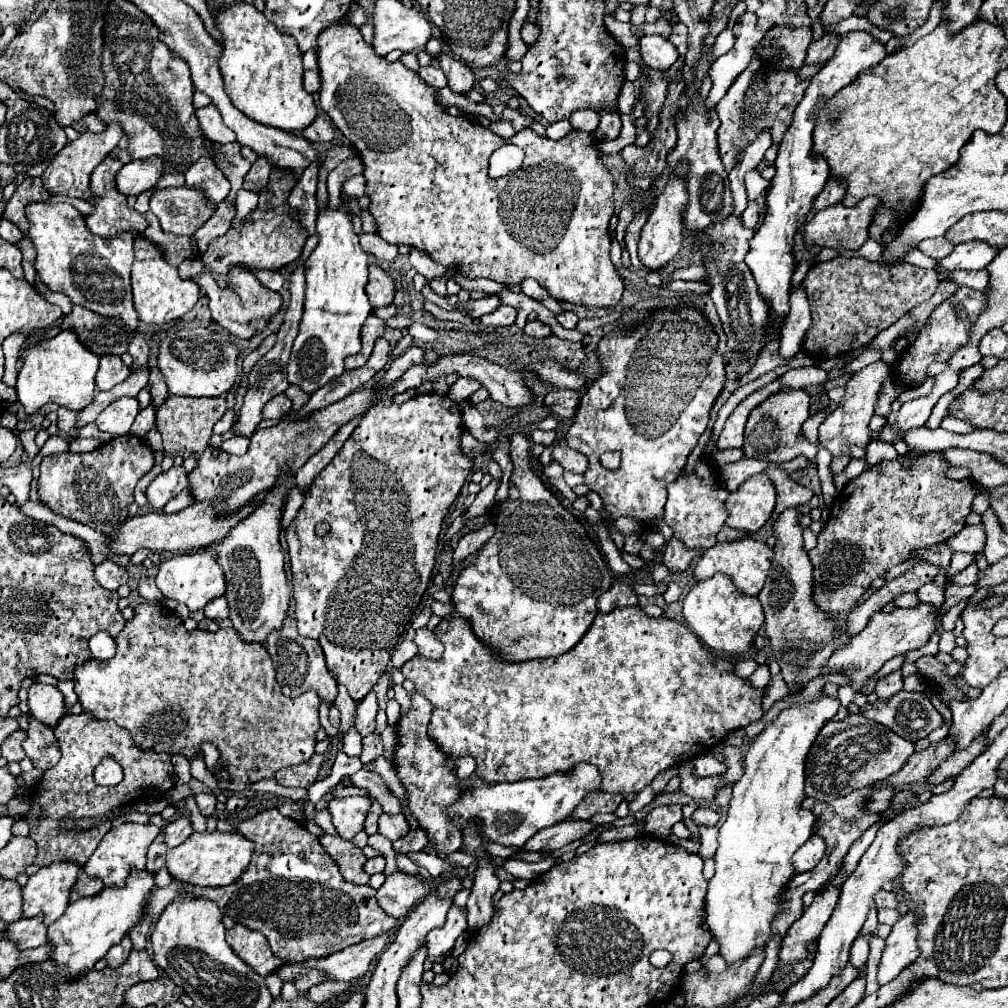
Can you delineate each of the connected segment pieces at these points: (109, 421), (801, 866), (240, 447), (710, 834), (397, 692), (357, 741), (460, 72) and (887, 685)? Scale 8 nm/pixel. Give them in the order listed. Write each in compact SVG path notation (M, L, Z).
M119 398L97 416L95 424L99 430L109 432L111 436L123 436L129 432L137 414L139 414L137 398Z
M813 834L811 842L805 842L805 846L801 850L797 850L795 854L795 872L807 872L813 870L819 860L825 856L827 852L827 844L821 836Z
M235 435L231 439L222 442L221 450L228 454L242 456L247 452L249 443L249 438Z
M699 826L701 830L701 848L699 848L699 856L703 860L707 858L713 858L715 856L715 850L717 850L717 826L711 826L711 828L705 828L705 826Z
M394 685L394 698L401 705L400 717L404 716L410 709L411 706L411 695L404 689L402 685Z
M351 726L343 734L343 752L347 756L359 756L361 754L361 736L359 736L359 732L357 732L355 726Z
M441 54L441 56L437 58L437 62L439 62L439 68L445 72L447 82L449 82L449 86L451 86L453 92L465 94L467 90L473 88L475 78L473 78L473 72L471 72L471 68L469 68L467 64L457 62L457 60L453 60L453 58L447 56L447 54Z
M897 670L897 672L893 672L893 674L885 676L885 678L881 678L881 680L877 682L877 686L875 686L875 694L877 694L877 698L879 698L881 702L889 700L891 696L895 696L895 694L901 692L901 690L903 690L901 670Z

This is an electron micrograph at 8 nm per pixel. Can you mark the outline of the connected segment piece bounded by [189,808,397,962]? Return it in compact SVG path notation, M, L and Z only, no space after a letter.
M269 808L241 822L237 830L255 840L251 866L229 886L193 888L189 892L211 898L225 916L261 932L275 956L285 962L323 958L361 940L391 932L397 926L397 920L377 904L375 890L347 882L335 860L319 844L319 838L297 820L283 816L277 808Z

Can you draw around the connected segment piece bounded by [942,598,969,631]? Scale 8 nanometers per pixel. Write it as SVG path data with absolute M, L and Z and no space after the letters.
M965 598L959 604L950 608L942 618L942 626L945 631L953 631L956 621L960 618L961 612L967 607L969 598Z

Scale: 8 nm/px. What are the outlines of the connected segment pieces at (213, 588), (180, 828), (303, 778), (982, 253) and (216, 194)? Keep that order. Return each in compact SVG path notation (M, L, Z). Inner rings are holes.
M195 552L195 554L181 554L175 556L167 562L161 564L159 572L157 572L157 586L163 592L165 598L175 600L179 604L185 604L191 612L203 610L203 606L225 594L225 580L223 580L223 570L221 566L215 562L215 556L209 552Z
M177 818L165 826L165 842L169 848L179 846L191 834L193 834L193 824L189 818Z
M313 754L311 760L307 760L305 764L279 770L275 774L275 780L281 786L301 786L301 788L307 788L307 786L311 786L317 780L321 762L323 762L323 754Z
M963 242L953 248L953 252L941 260L937 260L939 270L985 270L989 262L997 256L997 250L993 246L987 246L987 242Z
M201 158L199 162L195 162L185 172L185 178L187 178L187 184L191 184L195 188L201 188L203 196L213 206L221 204L225 200L225 196L229 194L229 182L217 170L215 162L211 162L209 158Z

